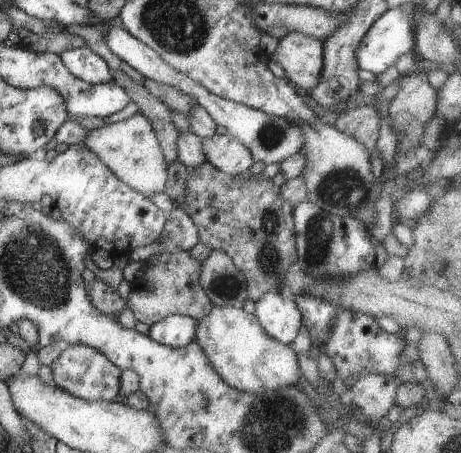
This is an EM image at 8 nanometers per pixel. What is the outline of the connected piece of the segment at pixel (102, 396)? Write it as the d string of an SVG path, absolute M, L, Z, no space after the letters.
M75 344L66 346L60 356L50 364L54 386L70 392L72 396L90 402L113 402L119 400L120 384L123 370L114 366L105 354L84 346Z

